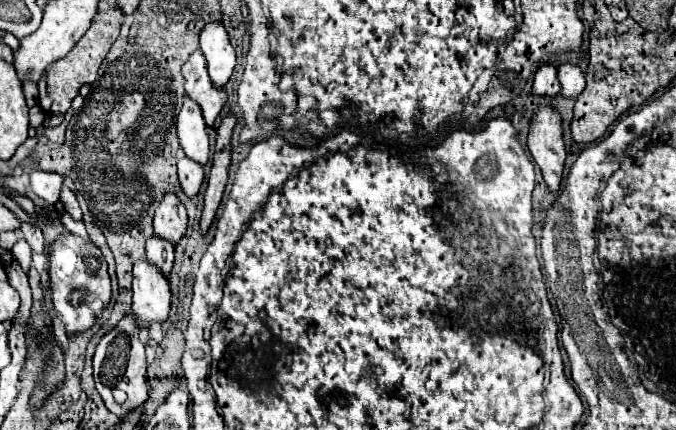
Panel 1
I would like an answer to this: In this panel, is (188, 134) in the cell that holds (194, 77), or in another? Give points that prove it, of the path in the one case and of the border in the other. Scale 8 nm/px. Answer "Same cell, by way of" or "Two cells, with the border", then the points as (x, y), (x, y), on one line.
Two cells, with the border (186, 94), (190, 95), (191, 99), (194, 99), (200, 105), (200, 110), (203, 114), (203, 119), (205, 119), (205, 123), (208, 125), (208, 128)

